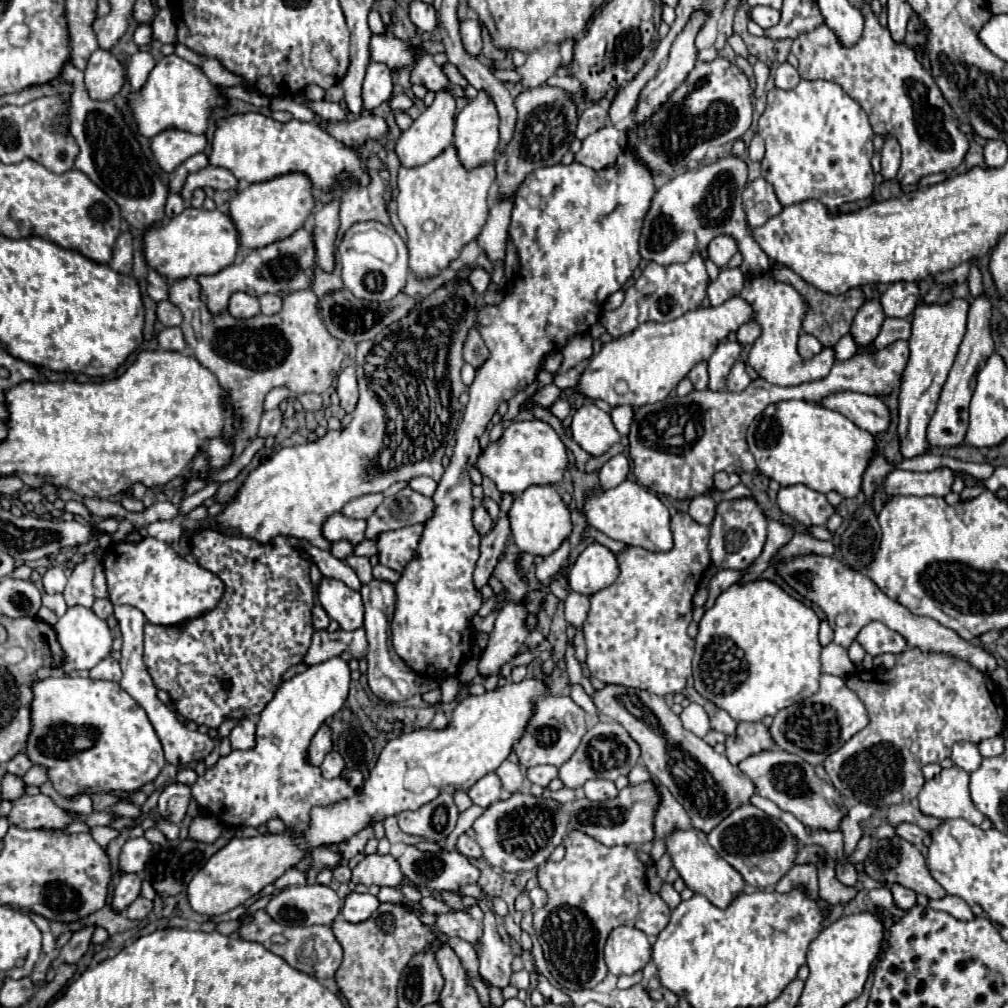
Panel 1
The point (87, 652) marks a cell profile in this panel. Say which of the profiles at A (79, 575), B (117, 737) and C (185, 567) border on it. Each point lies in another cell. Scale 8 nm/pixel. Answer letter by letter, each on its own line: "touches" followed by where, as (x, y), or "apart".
A: touches (80, 604)
B: touches (71, 673)
C: apart

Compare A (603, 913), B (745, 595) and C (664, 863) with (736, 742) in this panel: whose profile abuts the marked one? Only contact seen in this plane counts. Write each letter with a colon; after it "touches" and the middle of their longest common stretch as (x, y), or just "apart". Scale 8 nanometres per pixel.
A: apart
B: touches (749, 721)
C: apart

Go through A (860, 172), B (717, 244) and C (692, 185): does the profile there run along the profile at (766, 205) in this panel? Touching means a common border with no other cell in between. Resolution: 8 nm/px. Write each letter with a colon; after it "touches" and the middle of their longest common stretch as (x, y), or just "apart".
A: touches (773, 190)
B: apart
C: touches (742, 205)

